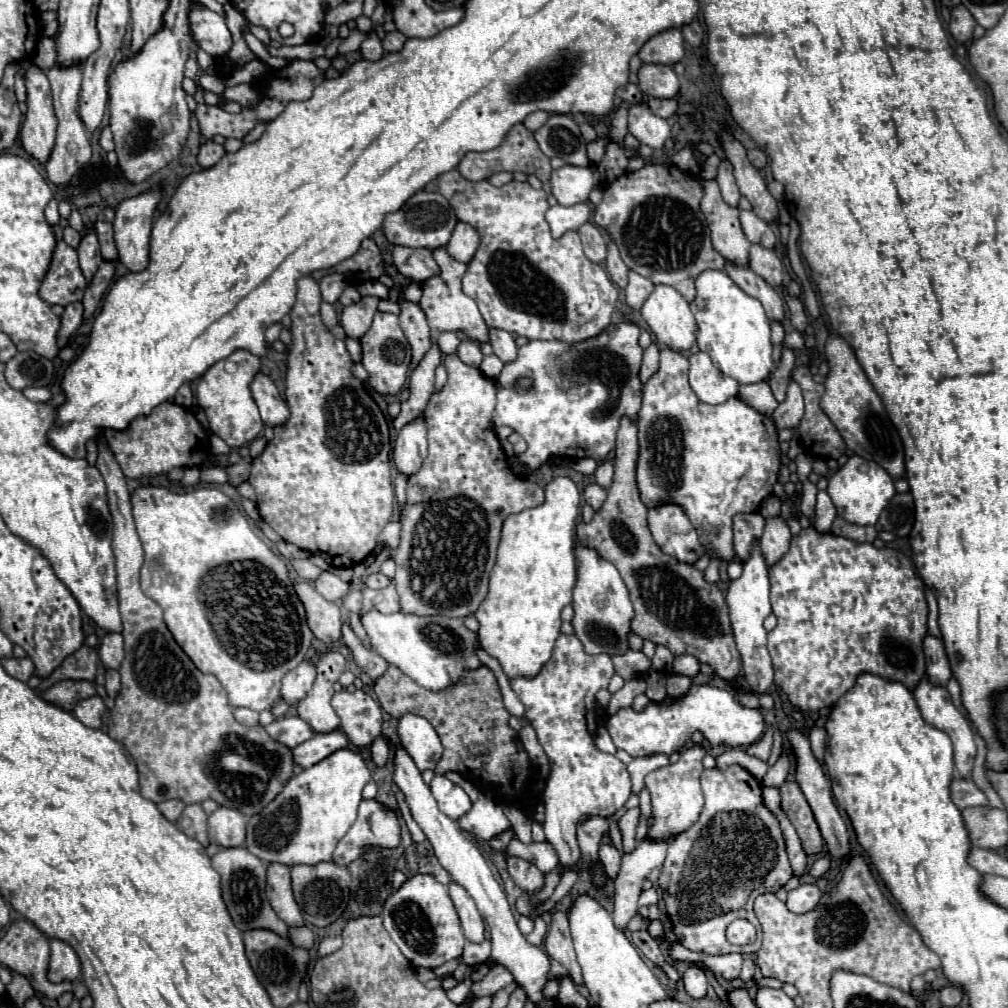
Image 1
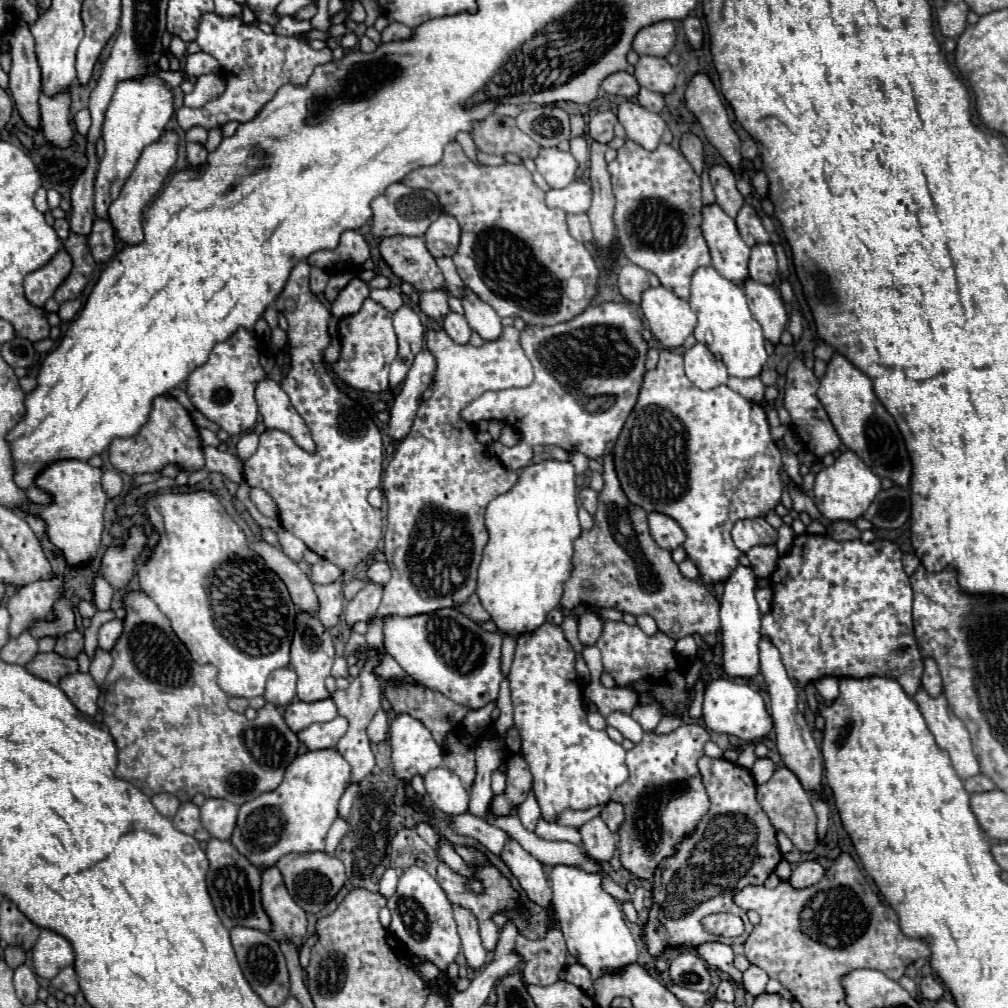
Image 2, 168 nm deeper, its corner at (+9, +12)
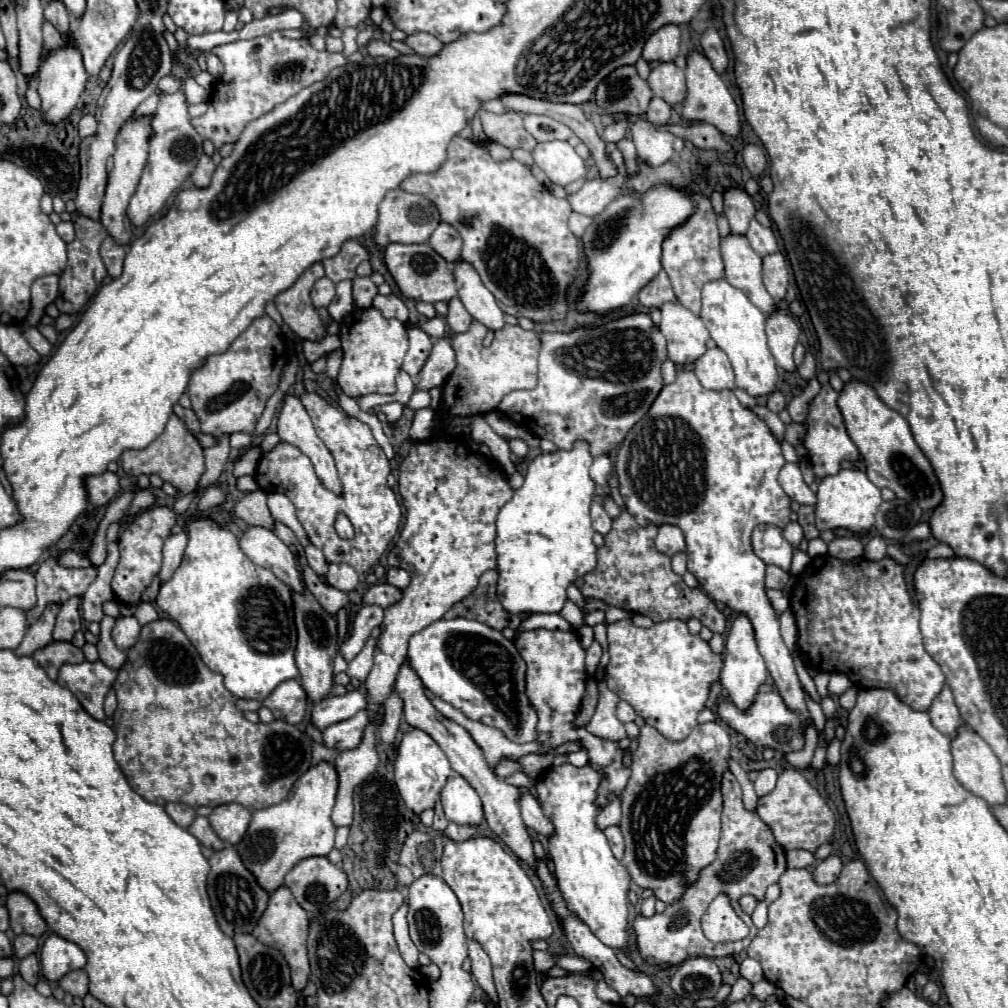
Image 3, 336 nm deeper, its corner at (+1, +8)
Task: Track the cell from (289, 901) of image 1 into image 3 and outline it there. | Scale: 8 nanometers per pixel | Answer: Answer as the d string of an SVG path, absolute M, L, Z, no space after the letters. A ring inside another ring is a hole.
M280 886L278 890L274 890L270 894L270 902L264 912L264 918L260 918L260 926L256 926L256 930L252 934L256 938L260 938L260 942L268 942L268 946L276 946L284 954L284 958L292 970L292 986L298 992L302 992L308 982L308 976L310 976L310 962L308 962L308 950L306 950L308 914L296 902L296 898L292 896L288 886Z

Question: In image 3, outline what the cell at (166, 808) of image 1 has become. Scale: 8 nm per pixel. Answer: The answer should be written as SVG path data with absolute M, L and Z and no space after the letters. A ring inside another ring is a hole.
M170 802L170 804L164 806L164 810L166 810L166 814L168 814L178 826L182 826L182 828L188 828L188 826L192 824L192 820L196 818L194 808L188 806L188 804L174 804L174 802Z

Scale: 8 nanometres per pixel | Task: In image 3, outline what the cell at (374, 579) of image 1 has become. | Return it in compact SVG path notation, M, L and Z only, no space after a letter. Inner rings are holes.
M388 568L386 582L392 584L392 586L396 586L396 588L400 588L400 590L404 590L404 586L408 586L408 582L410 582L410 576L402 568Z

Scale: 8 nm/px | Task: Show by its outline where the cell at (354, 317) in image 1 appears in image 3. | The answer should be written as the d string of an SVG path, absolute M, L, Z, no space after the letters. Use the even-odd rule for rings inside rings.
M356 276L352 280L352 284L354 284L354 294L352 296L354 296L356 308L370 308L372 306L372 300L378 294L376 284L370 278L360 278L360 276Z

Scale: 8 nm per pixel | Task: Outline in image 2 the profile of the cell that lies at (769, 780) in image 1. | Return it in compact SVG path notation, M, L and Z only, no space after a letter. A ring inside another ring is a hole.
M758 758L750 772L752 772L752 776L754 776L754 780L756 780L758 784L764 784L764 782L768 782L770 776L774 774L774 764L772 764L770 758Z

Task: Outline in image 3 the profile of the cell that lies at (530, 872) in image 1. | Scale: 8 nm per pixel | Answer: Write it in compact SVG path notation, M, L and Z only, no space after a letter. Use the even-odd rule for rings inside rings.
M408 662L400 668L400 674L396 678L396 684L394 684L394 690L396 694L402 698L404 702L404 718L408 716L408 724L414 726L414 728L420 728L424 730L426 734L430 734L438 746L442 748L442 752L448 756L450 760L450 766L452 770L456 770L480 796L482 800L482 806L484 806L484 818L490 826L490 830L522 860L526 862L532 870L536 870L536 856L532 852L532 840L528 836L528 830L522 822L522 814L520 814L520 798L522 798L522 792L518 786L512 786L508 782L504 782L502 778L498 778L486 764L484 756L482 756L482 750L480 746L472 740L472 736L462 728L458 726L456 722L444 718L434 706L432 702L426 698L424 694L424 688L422 688L422 682L420 678L416 676L416 672L408 666Z

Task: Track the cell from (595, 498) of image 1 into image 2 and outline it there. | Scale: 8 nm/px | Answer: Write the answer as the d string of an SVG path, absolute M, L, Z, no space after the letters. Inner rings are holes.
M582 488L578 496L580 496L580 504L590 512L590 516L594 516L594 512L596 512L596 502L598 502L596 492L594 492L592 488Z

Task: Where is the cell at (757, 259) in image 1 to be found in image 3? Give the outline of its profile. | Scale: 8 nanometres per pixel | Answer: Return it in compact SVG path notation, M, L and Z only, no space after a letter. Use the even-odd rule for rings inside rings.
M780 252L764 256L764 286L770 292L770 296L774 298L774 302L782 302L786 296L786 288L788 288L788 270L786 270L786 262L784 256Z

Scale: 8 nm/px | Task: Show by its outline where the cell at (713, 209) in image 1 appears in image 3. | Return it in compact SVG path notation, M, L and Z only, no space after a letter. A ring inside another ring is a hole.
M730 232L728 236L720 238L720 252L726 280L742 290L764 314L776 310L776 302L762 284L762 258L752 250L746 236Z

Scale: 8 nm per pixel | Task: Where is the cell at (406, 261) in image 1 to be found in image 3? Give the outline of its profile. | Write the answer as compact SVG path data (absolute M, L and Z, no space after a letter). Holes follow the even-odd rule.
M388 244L384 260L388 272L394 276L398 288L406 298L434 304L438 300L448 302L458 296L452 270L444 262L444 258L430 248L430 244Z

